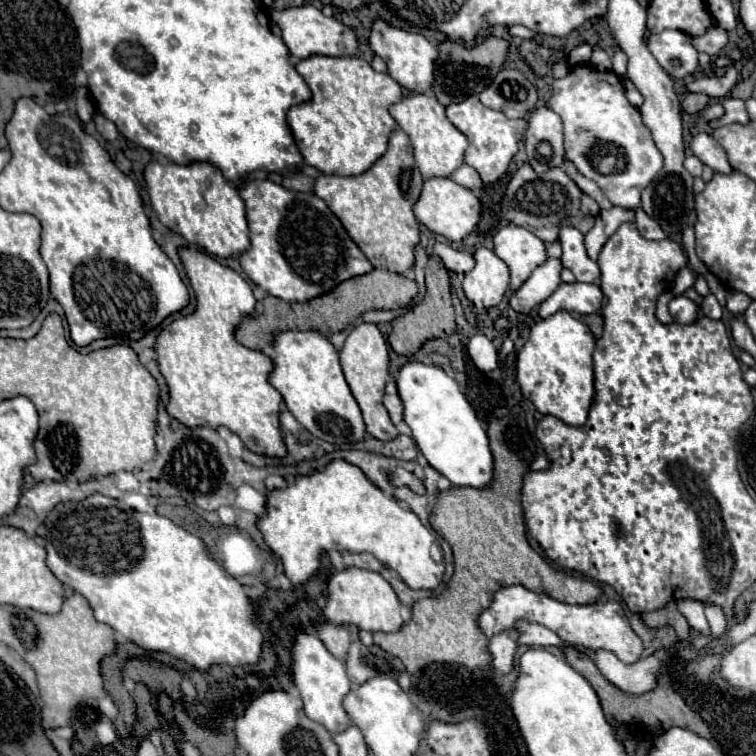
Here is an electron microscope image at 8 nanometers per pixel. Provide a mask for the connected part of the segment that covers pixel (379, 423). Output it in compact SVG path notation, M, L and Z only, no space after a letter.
M360 324L356 326L350 336L346 338L346 344L340 352L340 364L346 376L346 382L364 414L364 422L366 422L366 430L368 434L372 434L378 440L394 440L394 436L398 436L396 426L392 424L386 408L382 406L382 394L384 394L384 386L386 386L386 376L388 376L388 368L390 368L390 356L388 356L388 342L384 340L382 332L378 330L376 324Z

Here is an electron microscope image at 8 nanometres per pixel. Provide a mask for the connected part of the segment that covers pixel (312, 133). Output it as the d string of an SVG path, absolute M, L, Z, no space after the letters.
M310 56L298 62L296 70L312 90L310 102L294 106L288 112L288 124L304 162L324 174L336 176L366 172L384 156L388 138L398 126L388 108L404 98L402 86L390 74L376 72L358 56Z

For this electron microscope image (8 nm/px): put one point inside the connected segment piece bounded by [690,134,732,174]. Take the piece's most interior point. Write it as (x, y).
(704, 147)

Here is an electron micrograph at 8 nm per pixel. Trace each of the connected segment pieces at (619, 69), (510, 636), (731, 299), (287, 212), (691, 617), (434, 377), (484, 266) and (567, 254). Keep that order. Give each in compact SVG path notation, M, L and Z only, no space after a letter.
M618 50L614 56L612 56L612 70L618 74L618 76L624 76L626 74L626 54L622 50Z
M508 630L490 638L490 654L494 658L494 670L510 674L514 668L514 654L518 650L518 632Z
M730 290L728 294L726 294L726 308L732 312L732 314L744 314L744 310L750 306L750 302L752 302L752 298L750 296L746 296L746 294L742 294L742 292L736 292L736 290Z
M256 180L240 190L240 198L246 204L246 216L252 240L252 246L240 256L240 264L246 276L254 284L262 286L270 296L276 296L290 304L306 302L314 300L314 296L324 296L326 292L330 292L330 288L336 288L338 284L354 276L362 276L374 270L368 258L364 256L364 252L352 242L340 220L334 216L334 212L316 194L308 192L294 194L270 180Z
M678 600L678 610L686 616L688 624L698 630L700 634L710 634L710 626L708 626L708 620L704 616L704 606L700 600Z
M408 362L400 368L398 394L404 402L404 422L412 428L420 452L432 468L456 486L486 488L492 482L492 452L486 428L480 424L476 410L460 392L458 382L442 368L422 362Z
M478 248L474 254L474 268L466 274L462 286L466 292L466 298L476 306L476 308L494 308L500 304L500 300L509 290L510 271L509 268L492 250L488 248Z
M572 226L560 228L562 244L562 266L572 270L578 282L596 282L600 278L598 262L590 260L584 246L584 234Z

